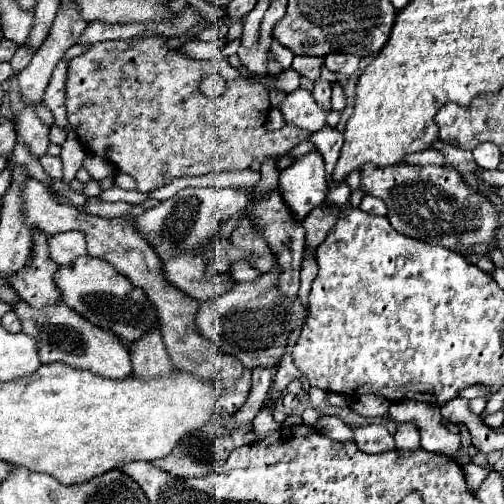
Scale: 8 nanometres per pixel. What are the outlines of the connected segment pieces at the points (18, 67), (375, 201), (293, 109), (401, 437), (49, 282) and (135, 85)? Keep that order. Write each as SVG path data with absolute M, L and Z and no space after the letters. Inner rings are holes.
M21 46L21 48L17 50L17 54L13 56L13 60L9 62L9 64L11 64L11 68L13 68L13 74L15 74L15 76L25 68L25 64L31 60L31 56L33 56L33 54L31 54L25 46Z
M365 196L359 208L363 212L367 212L367 214L377 214L377 216L385 216L387 214L387 206L379 198L373 198L373 196Z
M297 88L295 92L287 94L287 98L281 104L281 112L285 116L287 124L295 124L299 128L311 130L311 132L319 131L327 124L327 109L319 107L319 104L313 100L309 90Z
M399 424L399 434L395 436L397 450L419 448L419 430L413 424Z
M41 230L33 232L33 240L35 258L33 262L25 264L23 270L11 276L11 286L23 302L29 302L35 308L59 304L63 298L55 286L55 270L59 266L47 256L47 238Z
M165 38L113 40L93 44L85 54L69 62L65 98L67 118L83 148L105 158L123 174L133 176L139 184L139 192L151 192L181 176L247 170L251 162L265 162L267 158L275 160L285 156L299 142L309 140L311 136L311 132L267 134L265 122L271 110L267 86L259 82L247 82L235 68L231 68L225 56L211 60L185 58L183 54L169 50L165 46ZM213 72L221 74L229 84L229 90L221 98L209 98L199 92L199 82Z

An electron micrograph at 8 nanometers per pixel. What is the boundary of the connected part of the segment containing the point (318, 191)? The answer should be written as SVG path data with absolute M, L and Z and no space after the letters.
M319 152L305 154L295 160L287 170L279 174L279 190L283 190L283 202L295 210L295 218L303 218L325 202L327 180L325 164Z

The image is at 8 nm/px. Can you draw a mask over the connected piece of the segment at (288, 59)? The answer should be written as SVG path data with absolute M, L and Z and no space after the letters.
M271 42L271 54L273 54L273 58L275 58L277 62L281 62L285 68L287 68L287 66L291 66L293 56L295 56L289 48L281 46L279 42Z

